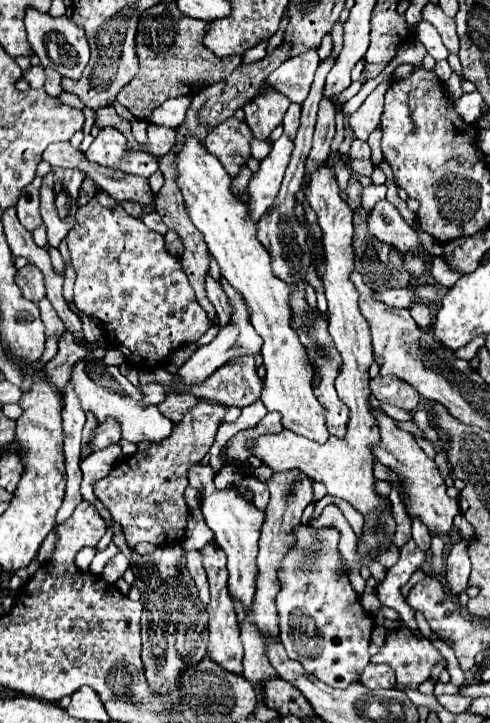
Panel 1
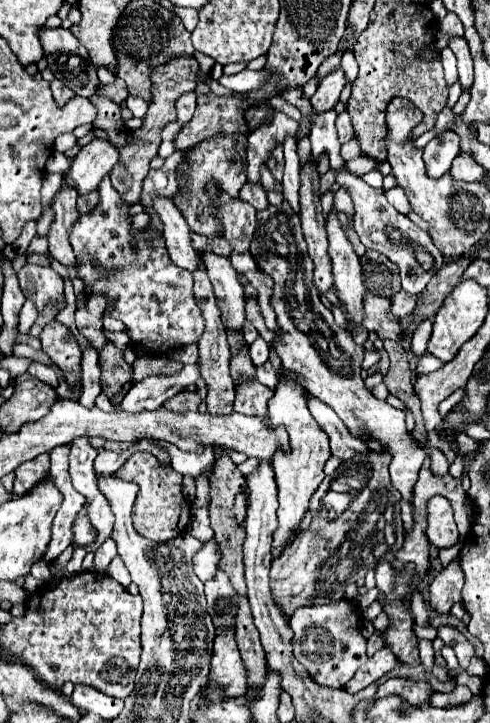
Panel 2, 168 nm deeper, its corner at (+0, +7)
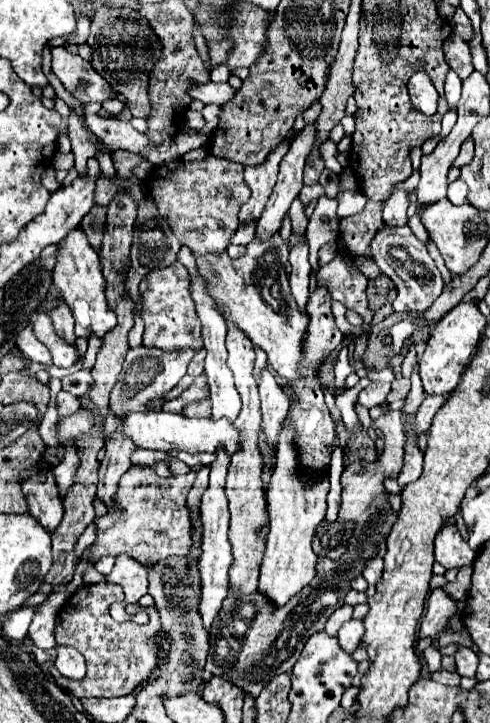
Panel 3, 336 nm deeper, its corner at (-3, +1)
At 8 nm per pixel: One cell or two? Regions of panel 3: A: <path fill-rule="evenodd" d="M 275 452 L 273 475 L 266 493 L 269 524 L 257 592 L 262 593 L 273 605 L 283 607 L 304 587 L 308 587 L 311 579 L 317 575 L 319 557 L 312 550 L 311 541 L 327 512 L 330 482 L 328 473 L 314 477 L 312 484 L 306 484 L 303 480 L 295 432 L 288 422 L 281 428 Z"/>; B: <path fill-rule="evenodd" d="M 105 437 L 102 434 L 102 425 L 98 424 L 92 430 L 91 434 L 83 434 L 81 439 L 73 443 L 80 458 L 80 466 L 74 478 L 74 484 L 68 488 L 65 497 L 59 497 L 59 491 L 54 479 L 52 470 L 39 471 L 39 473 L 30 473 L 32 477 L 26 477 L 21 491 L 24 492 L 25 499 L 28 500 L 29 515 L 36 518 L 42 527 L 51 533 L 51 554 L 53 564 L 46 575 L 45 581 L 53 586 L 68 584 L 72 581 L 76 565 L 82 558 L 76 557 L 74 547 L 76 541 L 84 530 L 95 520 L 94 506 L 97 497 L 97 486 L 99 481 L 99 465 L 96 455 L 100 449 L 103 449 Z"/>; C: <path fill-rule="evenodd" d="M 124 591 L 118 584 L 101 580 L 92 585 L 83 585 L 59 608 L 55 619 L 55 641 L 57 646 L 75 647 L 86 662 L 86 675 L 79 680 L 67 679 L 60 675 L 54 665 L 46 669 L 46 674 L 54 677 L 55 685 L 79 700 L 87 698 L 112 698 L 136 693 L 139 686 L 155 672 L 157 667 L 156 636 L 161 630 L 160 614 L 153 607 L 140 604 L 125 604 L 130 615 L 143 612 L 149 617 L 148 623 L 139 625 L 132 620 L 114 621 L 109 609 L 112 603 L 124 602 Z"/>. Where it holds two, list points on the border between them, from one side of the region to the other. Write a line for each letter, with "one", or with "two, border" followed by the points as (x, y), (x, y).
A: one
B: two, border (62, 498), (64, 512), (59, 525), (51, 534)
C: one

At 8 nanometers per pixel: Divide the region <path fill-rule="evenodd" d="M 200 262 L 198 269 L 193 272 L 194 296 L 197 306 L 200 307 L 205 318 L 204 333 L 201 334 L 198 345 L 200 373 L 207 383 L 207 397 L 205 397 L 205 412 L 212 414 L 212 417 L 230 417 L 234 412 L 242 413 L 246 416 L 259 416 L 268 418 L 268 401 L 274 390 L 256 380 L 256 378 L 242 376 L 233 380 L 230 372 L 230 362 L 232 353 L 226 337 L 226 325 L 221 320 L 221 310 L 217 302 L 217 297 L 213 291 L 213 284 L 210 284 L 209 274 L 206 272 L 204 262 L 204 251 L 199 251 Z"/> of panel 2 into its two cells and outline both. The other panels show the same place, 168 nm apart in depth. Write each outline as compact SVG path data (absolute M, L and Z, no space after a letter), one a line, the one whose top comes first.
M199 251L200 262L198 269L193 272L194 296L197 306L200 307L205 318L204 333L201 334L198 345L200 373L207 383L207 397L205 397L205 412L212 414L212 417L230 417L234 413L234 393L235 385L230 372L230 362L232 353L226 337L226 325L221 320L221 310L217 302L217 297L213 291L213 284L210 284L209 274L206 272L204 262L204 251Z
M246 376L236 379L234 385L234 412L268 418L268 401L274 390L263 385L256 378Z

